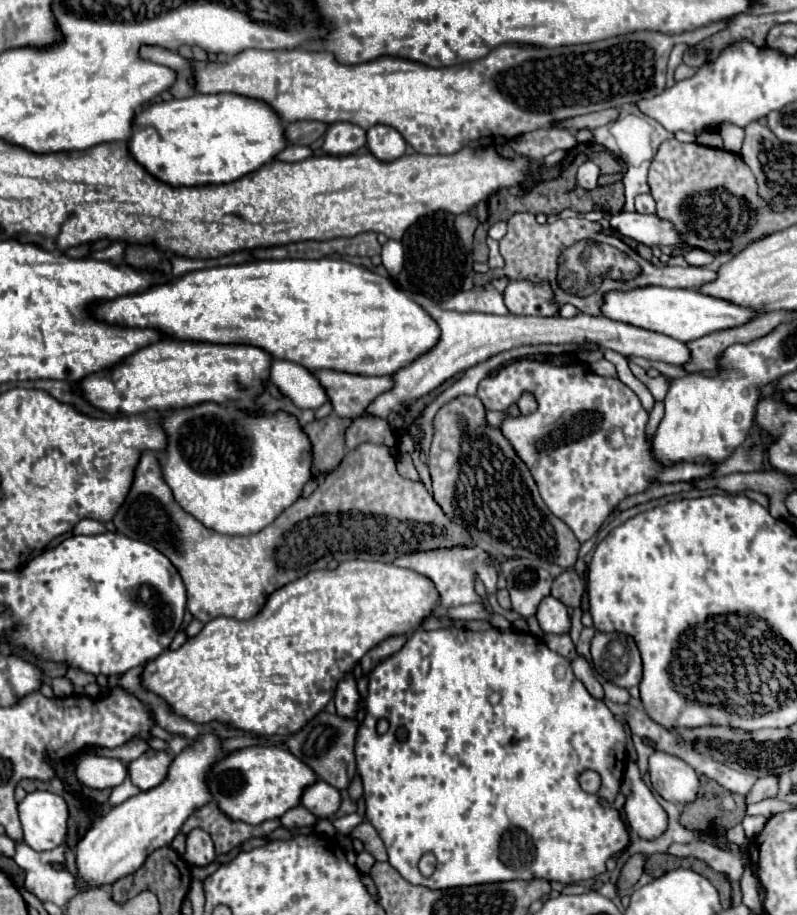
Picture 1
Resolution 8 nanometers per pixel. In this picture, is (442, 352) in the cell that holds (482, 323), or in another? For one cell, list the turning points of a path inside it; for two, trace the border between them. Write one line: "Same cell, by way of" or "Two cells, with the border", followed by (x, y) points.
Same cell, by way of (441, 349)

